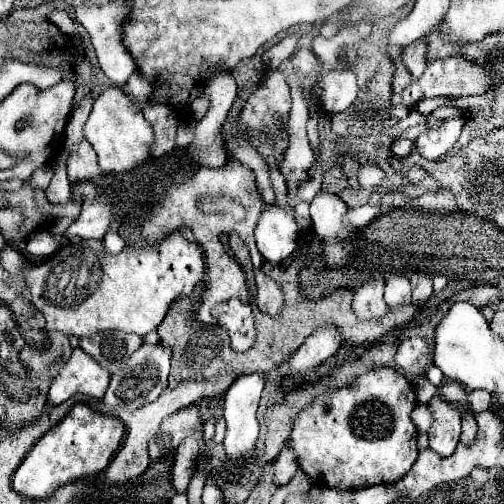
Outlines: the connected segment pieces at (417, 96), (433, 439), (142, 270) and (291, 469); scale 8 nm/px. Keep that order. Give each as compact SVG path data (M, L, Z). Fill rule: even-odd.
M450 55L446 59L438 59L438 61L432 61L428 63L424 75L420 79L416 79L410 87L404 89L402 93L402 99L404 99L404 105L410 109L414 107L420 99L426 99L426 97L460 97L460 95L482 95L490 81L496 77L496 73L488 67L480 67L478 63L462 57L462 55Z
M438 395L432 397L428 407L432 411L432 425L428 429L430 449L442 457L448 457L454 453L454 449L460 441L462 415L458 409L454 409L448 401L444 401Z
M178 231L156 247L124 247L118 255L108 253L102 241L80 241L80 245L68 245L56 253L52 299L44 299L42 307L36 309L44 313L48 331L64 335L90 337L112 329L146 335L162 323L170 303L180 295L192 293L202 277L202 247L186 241Z
M284 447L280 451L280 455L278 455L278 461L276 461L276 473L274 473L276 487L286 485L286 481L290 481L296 471L298 471L298 463L296 463L294 451L288 449L288 447Z

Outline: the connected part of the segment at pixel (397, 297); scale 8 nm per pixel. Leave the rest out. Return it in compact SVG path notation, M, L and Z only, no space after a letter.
M394 277L386 281L384 300L389 307L402 307L411 303L412 287L406 277Z

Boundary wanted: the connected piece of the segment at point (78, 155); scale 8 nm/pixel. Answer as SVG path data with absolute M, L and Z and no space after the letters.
M84 139L76 151L72 153L70 157L70 163L68 163L68 177L72 183L78 183L78 181L90 181L90 179L96 179L100 177L102 171L98 167L98 161L96 161L96 151L94 147Z

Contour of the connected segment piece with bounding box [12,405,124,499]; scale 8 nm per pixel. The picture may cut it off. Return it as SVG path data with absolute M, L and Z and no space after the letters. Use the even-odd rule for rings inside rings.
M76 405L30 449L30 453L24 457L14 473L12 487L16 493L28 499L46 499L66 483L78 479L94 479L106 469L122 437L124 429L118 419L110 415L100 415L88 405Z

